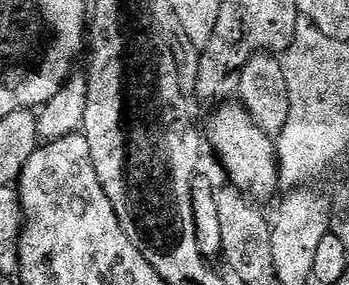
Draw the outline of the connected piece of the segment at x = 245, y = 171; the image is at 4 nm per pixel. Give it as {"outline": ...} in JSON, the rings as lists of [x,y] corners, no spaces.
{"outline":[[[227,101],[222,104],[223,107],[220,109],[219,112],[216,113],[215,116],[211,119],[211,139],[209,135],[209,143],[211,146],[211,143],[213,146],[215,146],[215,151],[217,154],[219,154],[219,159],[221,162],[223,162],[223,167],[225,170],[227,170],[227,175],[232,184],[234,184],[235,187],[239,188],[244,195],[250,197],[252,200],[255,201],[262,201],[261,199],[271,199],[275,195],[275,190],[280,190],[281,187],[281,180],[279,177],[279,152],[277,150],[277,143],[274,138],[270,134],[267,134],[262,130],[262,128],[259,127],[259,124],[255,122],[254,117],[250,114],[250,112],[245,108],[243,103],[239,101]]]}

